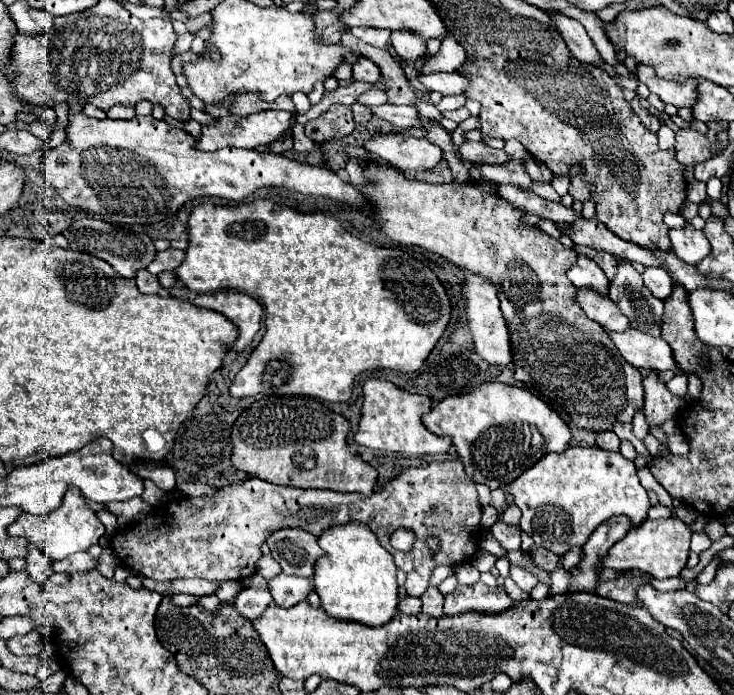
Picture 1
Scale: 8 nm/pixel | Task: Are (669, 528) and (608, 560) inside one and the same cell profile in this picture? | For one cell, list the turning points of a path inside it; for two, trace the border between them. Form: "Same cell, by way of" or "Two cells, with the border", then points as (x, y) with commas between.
Same cell, by way of (632, 554), (619, 562)

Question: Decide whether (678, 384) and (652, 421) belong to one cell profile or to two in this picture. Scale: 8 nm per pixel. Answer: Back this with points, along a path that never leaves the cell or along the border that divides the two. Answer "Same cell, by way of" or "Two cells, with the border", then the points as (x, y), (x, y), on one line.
Two cells, with the border (666, 385), (667, 389), (669, 389), (669, 391), (673, 395), (687, 399)

